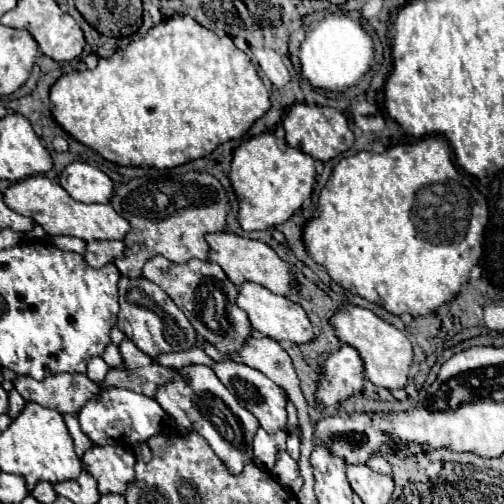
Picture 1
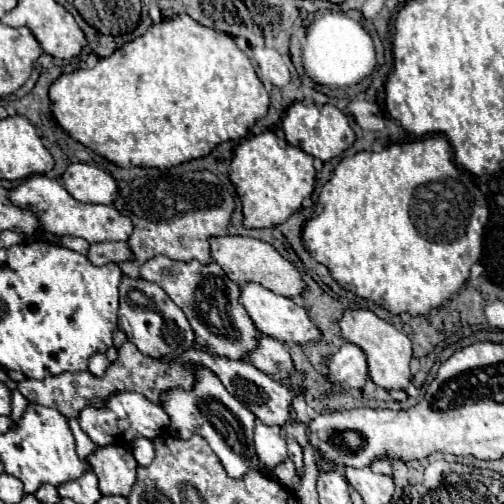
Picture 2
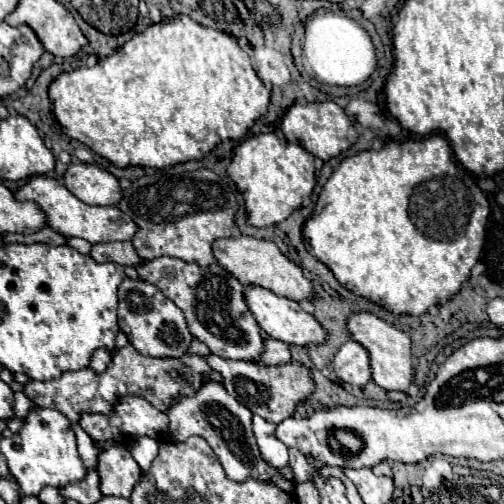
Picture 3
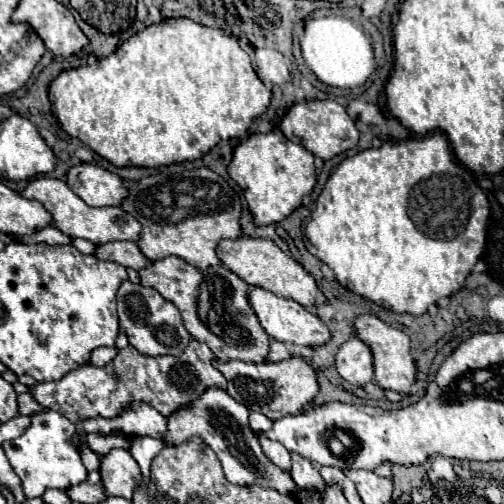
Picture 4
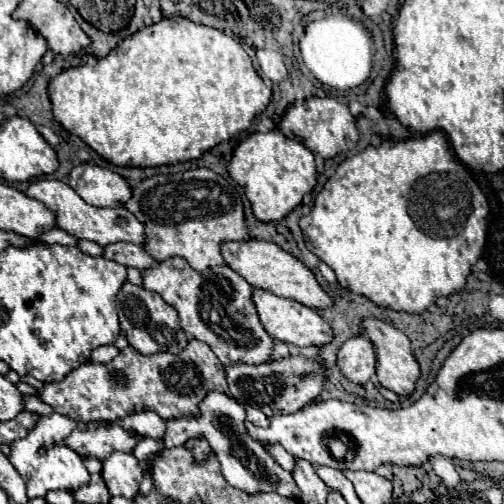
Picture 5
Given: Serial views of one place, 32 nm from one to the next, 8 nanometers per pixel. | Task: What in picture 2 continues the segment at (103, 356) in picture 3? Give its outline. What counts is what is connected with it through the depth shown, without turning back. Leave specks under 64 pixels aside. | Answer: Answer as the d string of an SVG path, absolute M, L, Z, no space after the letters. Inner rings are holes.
M96 352L92 358L90 358L90 366L88 366L88 370L94 374L94 376L102 376L104 372L106 372L106 368L108 368L108 358L106 358L106 354L102 354L102 352Z

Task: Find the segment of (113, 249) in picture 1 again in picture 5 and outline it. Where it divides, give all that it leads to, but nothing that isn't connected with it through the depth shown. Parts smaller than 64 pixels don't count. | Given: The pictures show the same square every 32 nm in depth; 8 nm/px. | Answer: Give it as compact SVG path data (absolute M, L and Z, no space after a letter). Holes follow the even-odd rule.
M116 242L116 244L104 246L104 256L110 258L110 260L116 260L118 264L134 266L134 268L140 268L140 270L154 268L154 266L160 264L142 246L136 246L136 244L130 244L130 242Z

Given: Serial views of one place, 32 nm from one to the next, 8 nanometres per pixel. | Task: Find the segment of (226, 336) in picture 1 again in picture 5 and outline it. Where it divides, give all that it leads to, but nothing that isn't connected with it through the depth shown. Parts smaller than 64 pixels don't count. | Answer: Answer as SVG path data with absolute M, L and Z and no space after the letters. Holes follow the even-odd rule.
M170 258L170 260L160 262L160 266L156 266L156 268L144 270L144 284L142 286L150 292L160 294L164 298L164 302L170 304L178 312L180 328L186 332L186 336L206 342L224 366L264 364L264 362L272 360L274 340L264 330L264 326L258 318L258 312L256 312L254 302L252 302L252 286L240 274L236 274L232 268L216 266L216 268L204 270L204 272L196 272L184 258Z

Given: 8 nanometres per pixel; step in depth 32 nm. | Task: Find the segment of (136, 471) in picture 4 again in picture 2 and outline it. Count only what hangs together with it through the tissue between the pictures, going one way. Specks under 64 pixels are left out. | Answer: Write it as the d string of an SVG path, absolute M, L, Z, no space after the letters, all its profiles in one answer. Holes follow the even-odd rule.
M102 446L94 456L88 458L92 470L100 480L100 492L104 496L128 496L136 482L136 460L124 446Z

